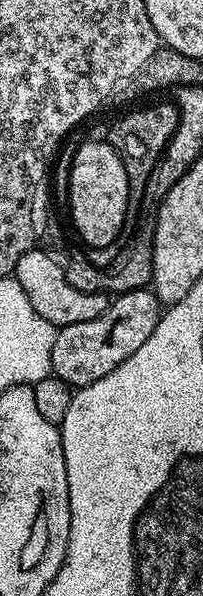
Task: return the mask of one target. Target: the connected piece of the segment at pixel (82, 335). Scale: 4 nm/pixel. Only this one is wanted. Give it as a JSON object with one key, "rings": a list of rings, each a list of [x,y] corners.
{"rings":[[[150,289],[141,291],[124,291],[117,296],[118,299],[107,306],[100,317],[92,317],[92,321],[80,321],[76,325],[57,328],[52,341],[52,375],[77,389],[92,385],[92,381],[100,381],[116,365],[120,365],[148,337],[152,337],[152,329],[156,329],[160,304]]]}

